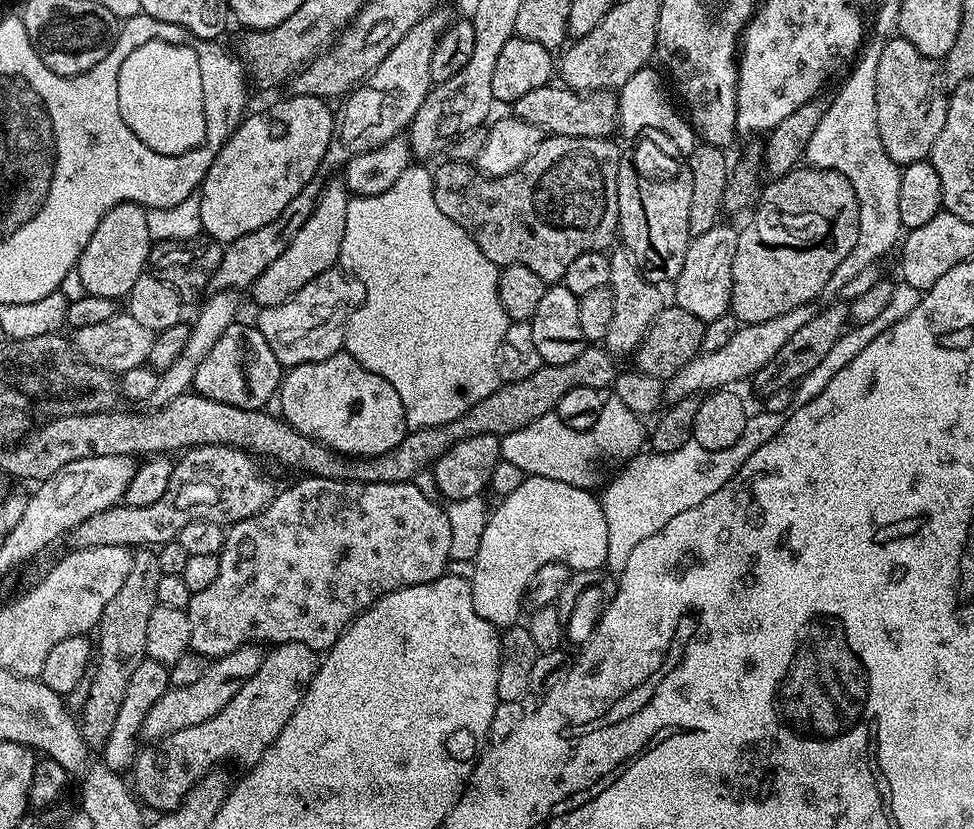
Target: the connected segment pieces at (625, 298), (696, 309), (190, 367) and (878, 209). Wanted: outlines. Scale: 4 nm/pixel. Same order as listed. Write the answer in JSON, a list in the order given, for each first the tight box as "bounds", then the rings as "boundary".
[{"bounds":[602,247,666,357],"boundary":[[[613,247],[608,261],[610,262],[610,287],[614,294],[614,318],[610,321],[610,330],[606,330],[606,338],[602,344],[613,357],[631,357],[643,342],[649,326],[660,313],[660,309],[665,307],[666,300],[660,293],[663,291],[649,282],[640,272],[636,260],[627,248]]]},{"bounds":[674,222,737,322],"boundary":[[[717,222],[710,230],[706,230],[706,234],[689,239],[682,270],[674,282],[675,307],[686,310],[694,314],[694,318],[705,322],[729,315],[732,307],[732,267],[737,235],[735,227],[727,228],[724,222]]]},{"bounds":[151,174,326,406],"boundary":[[[320,174],[312,176],[310,182],[306,182],[306,186],[302,186],[302,190],[294,194],[294,198],[290,198],[290,206],[286,206],[286,210],[282,210],[282,214],[274,218],[274,222],[266,222],[266,226],[250,234],[242,234],[242,238],[230,241],[225,247],[222,262],[218,262],[218,270],[212,276],[211,283],[211,287],[217,288],[220,292],[214,296],[209,295],[199,305],[200,313],[197,314],[196,321],[191,321],[190,338],[186,338],[186,346],[182,354],[178,354],[178,359],[170,366],[170,370],[158,375],[158,387],[154,390],[151,399],[153,405],[159,406],[170,402],[175,396],[182,396],[192,388],[194,374],[198,371],[202,358],[206,358],[210,346],[214,346],[214,342],[218,342],[218,338],[222,338],[222,334],[226,334],[226,330],[237,319],[236,311],[240,308],[240,300],[234,293],[224,291],[227,288],[251,289],[258,274],[262,274],[262,270],[266,270],[266,266],[270,266],[270,262],[278,259],[282,255],[282,250],[290,246],[294,234],[298,234],[306,218],[314,214],[314,206],[320,201],[320,192],[323,191],[326,183],[325,177],[322,177],[323,175]]]},{"bounds":[804,40,902,298],"boundary":[[[871,40],[863,45],[862,55],[851,65],[852,73],[845,78],[836,97],[827,101],[822,122],[818,122],[818,130],[814,130],[814,138],[810,138],[804,151],[804,160],[811,167],[829,168],[846,177],[858,198],[858,242],[854,250],[838,262],[838,270],[834,270],[830,282],[826,282],[824,296],[828,298],[837,297],[850,278],[856,278],[862,270],[873,267],[877,263],[875,260],[886,255],[892,247],[893,251],[902,240],[902,225],[898,218],[898,186],[902,168],[893,162],[890,154],[886,154],[878,134],[876,83],[878,58],[882,58],[884,40]]]}]

